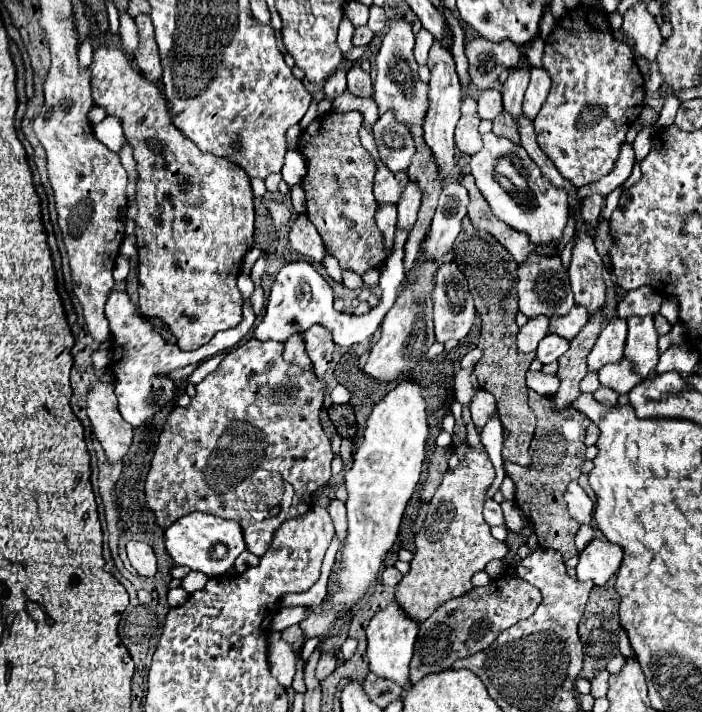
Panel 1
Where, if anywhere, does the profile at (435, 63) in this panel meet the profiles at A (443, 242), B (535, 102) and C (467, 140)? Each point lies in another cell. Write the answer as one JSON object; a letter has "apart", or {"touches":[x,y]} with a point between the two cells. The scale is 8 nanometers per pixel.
{"A":{"touches":[451,178]},"B":"apart","C":{"touches":[457,123]}}

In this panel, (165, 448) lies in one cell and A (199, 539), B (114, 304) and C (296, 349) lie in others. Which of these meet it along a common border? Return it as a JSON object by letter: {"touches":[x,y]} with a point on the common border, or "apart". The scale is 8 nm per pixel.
{"A":{"touches":[214,515]},"B":{"touches":[239,343]},"C":{"touches":[292,362]}}

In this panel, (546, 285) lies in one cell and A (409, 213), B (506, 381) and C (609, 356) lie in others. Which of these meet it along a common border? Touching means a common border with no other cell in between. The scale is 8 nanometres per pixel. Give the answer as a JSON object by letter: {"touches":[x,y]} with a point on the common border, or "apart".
{"A":"apart","B":{"touches":[516,290]},"C":"apart"}

